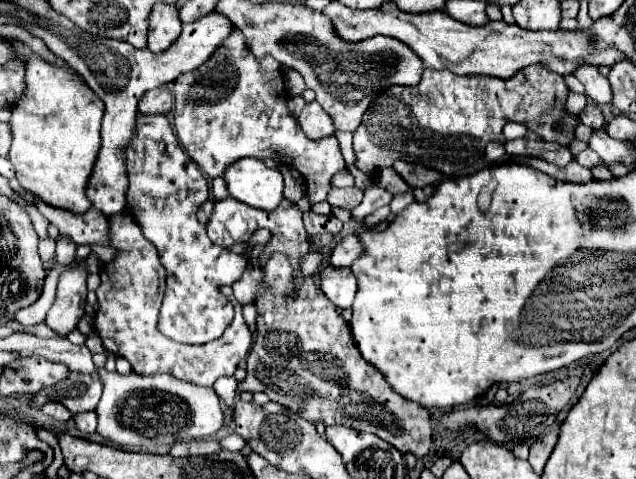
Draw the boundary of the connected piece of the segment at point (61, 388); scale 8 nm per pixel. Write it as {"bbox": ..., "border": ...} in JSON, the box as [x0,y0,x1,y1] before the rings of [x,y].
{"bbox":[35,371,101,413],"border":[[[71,371],[63,381],[43,387],[35,395],[35,407],[41,407],[47,401],[59,401],[65,405],[71,413],[81,411],[93,411],[101,399],[101,383],[97,375],[91,373],[77,373]]]}

